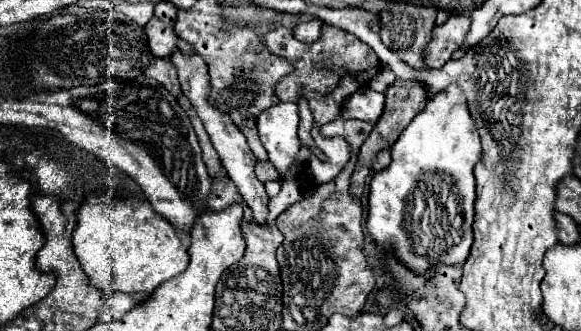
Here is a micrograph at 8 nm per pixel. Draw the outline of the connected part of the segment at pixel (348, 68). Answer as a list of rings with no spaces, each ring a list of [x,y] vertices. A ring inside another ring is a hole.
[[[323,25],[321,27],[321,39],[315,41],[313,45],[301,43],[293,37],[293,29],[291,27],[277,27],[271,29],[263,39],[265,39],[265,47],[281,57],[287,57],[293,65],[295,71],[287,77],[283,77],[277,87],[275,93],[281,101],[297,101],[299,93],[303,97],[307,97],[311,111],[313,111],[313,119],[315,125],[325,125],[329,121],[335,121],[335,115],[339,115],[339,105],[343,101],[343,97],[347,97],[349,93],[353,93],[353,89],[343,89],[343,81],[341,79],[353,79],[359,85],[367,85],[369,79],[373,79],[373,75],[379,71],[379,59],[375,55],[375,51],[363,43],[359,37],[355,37],[349,31],[343,31],[335,25]]]

